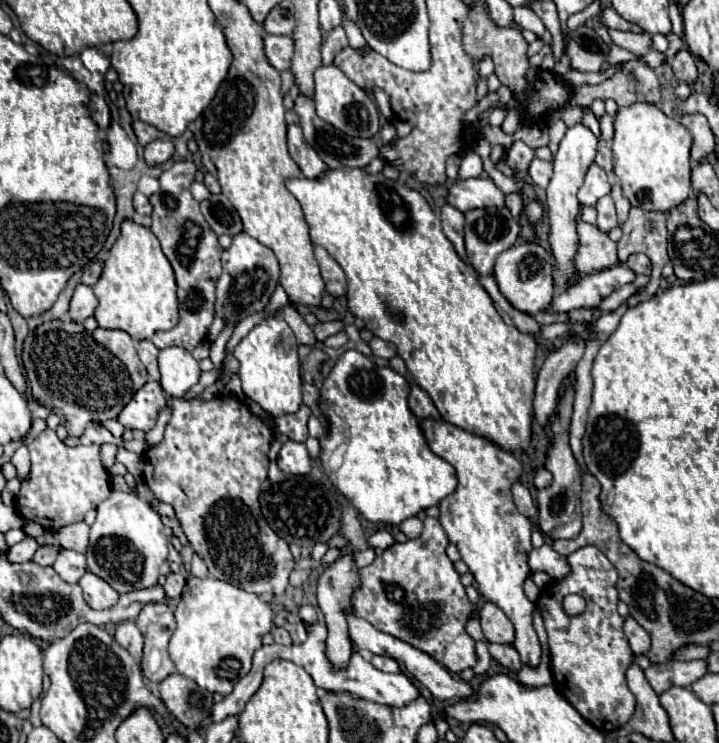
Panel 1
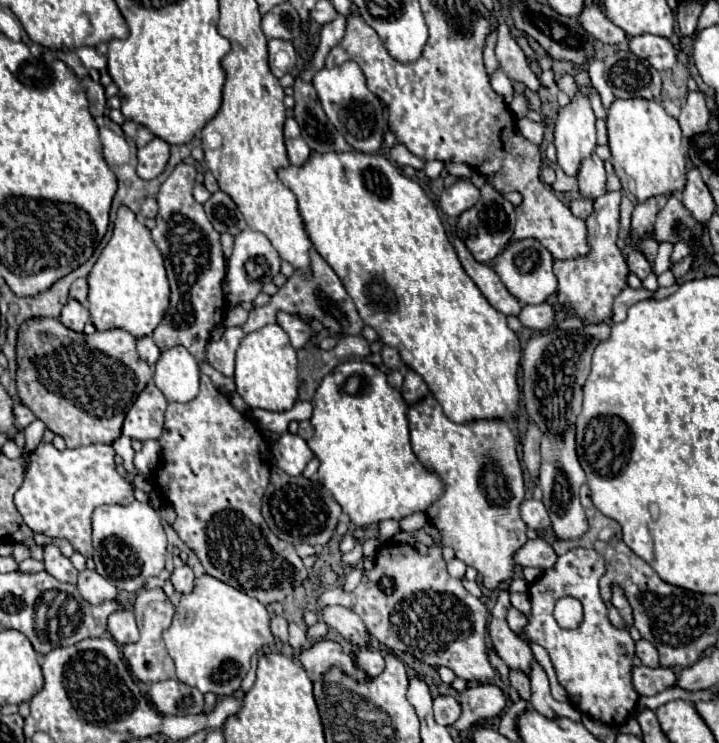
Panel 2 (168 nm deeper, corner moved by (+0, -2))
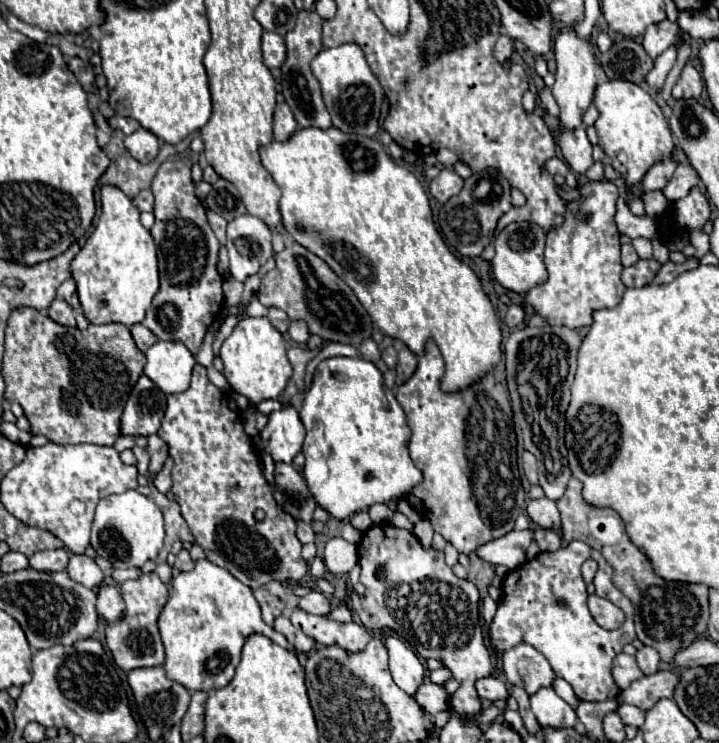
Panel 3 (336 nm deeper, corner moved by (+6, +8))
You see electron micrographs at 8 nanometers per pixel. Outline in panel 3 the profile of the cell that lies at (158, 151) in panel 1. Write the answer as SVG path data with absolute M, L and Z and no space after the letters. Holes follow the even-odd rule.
M138 128L134 134L124 138L124 146L136 160L152 162L152 158L156 158L160 150L160 140L152 132Z

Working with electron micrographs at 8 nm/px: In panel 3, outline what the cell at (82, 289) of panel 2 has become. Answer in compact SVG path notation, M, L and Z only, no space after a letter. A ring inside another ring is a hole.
M68 278L60 288L58 288L58 296L62 298L62 300L66 300L72 308L74 308L74 312L82 312L82 306L80 306L80 302L78 302L78 294L76 294L76 284L74 284L74 280L72 278Z

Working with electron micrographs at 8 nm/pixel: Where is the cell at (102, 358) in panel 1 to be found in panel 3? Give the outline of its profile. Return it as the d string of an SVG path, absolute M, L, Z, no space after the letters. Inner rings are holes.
M32 308L14 310L6 324L6 346L2 374L6 382L4 398L18 402L30 422L32 434L42 434L54 444L96 444L112 446L120 436L120 416L128 394L142 376L144 354L132 340L124 324L90 324L86 330L66 328L52 322L48 314Z

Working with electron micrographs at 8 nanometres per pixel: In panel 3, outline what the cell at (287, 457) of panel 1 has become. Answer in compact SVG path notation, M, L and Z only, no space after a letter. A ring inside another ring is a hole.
M286 404L286 408L272 412L260 436L266 452L274 458L274 462L290 464L292 458L300 452L306 436L298 408L292 404Z

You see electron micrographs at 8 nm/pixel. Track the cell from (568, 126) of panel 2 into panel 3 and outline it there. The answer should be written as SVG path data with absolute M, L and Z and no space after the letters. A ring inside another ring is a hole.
M562 28L554 36L554 58L558 64L558 70L556 70L556 82L552 86L552 94L560 106L560 120L566 128L576 128L582 122L584 110L592 104L594 88L598 84L598 78L596 78L598 62L596 62L594 42L578 38L574 28Z

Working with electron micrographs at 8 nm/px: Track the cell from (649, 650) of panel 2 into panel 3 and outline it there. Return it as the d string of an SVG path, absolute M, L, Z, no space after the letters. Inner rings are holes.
M644 646L642 650L636 652L636 660L638 660L638 668L644 672L644 676L656 674L660 668L660 656L656 650Z

